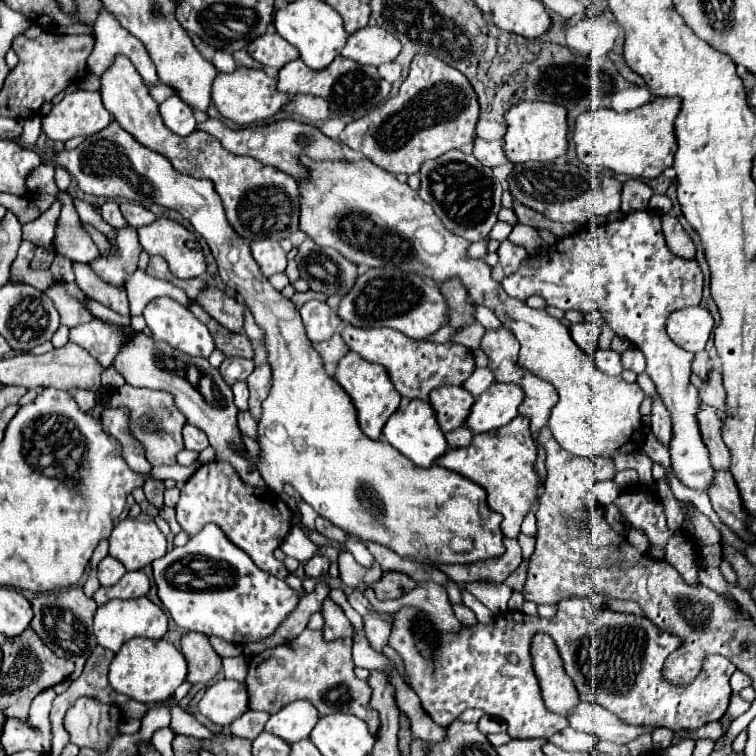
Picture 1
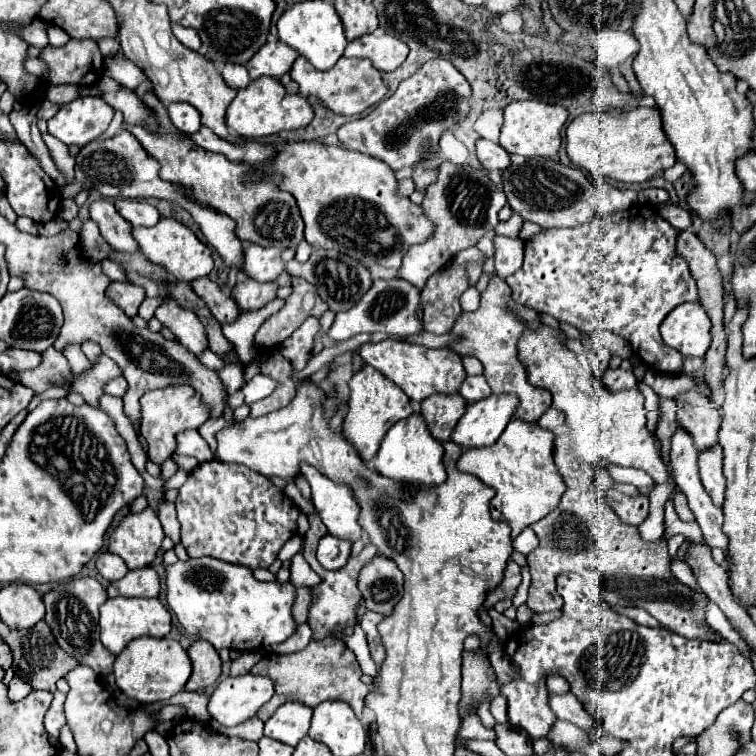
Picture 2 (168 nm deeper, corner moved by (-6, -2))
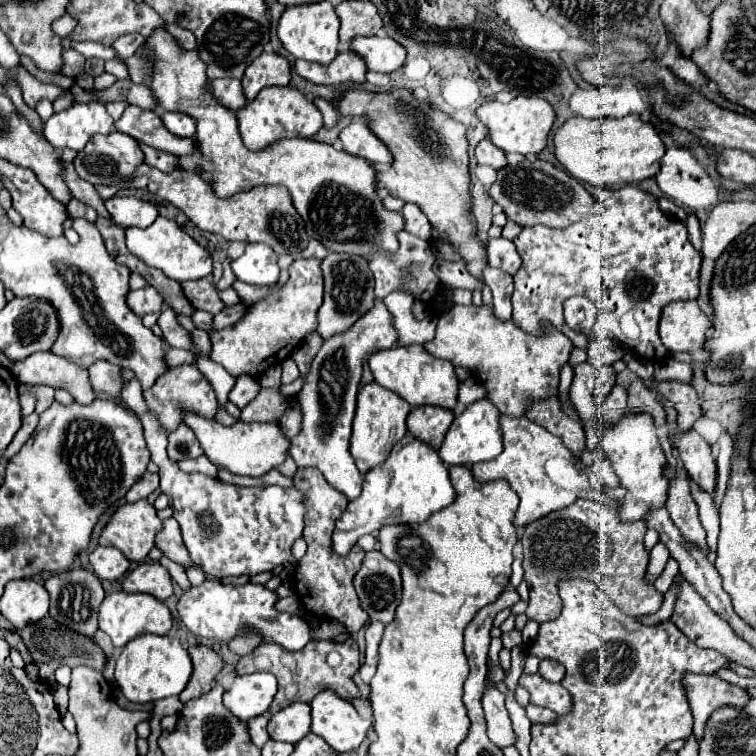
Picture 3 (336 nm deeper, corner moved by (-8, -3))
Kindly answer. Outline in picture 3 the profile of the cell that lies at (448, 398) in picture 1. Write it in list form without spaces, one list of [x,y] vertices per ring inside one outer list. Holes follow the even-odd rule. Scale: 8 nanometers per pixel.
[[[422,405],[410,411],[406,425],[418,439],[422,439],[424,443],[428,443],[432,449],[438,451],[452,421],[454,413],[450,409]]]

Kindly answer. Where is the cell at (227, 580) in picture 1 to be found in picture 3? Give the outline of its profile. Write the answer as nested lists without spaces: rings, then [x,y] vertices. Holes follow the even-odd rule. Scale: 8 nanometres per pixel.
[[[206,579],[202,585],[186,589],[176,609],[180,613],[182,623],[198,637],[230,643],[238,635],[246,635],[252,629],[258,635],[262,635],[264,643],[276,643],[286,651],[300,651],[310,641],[310,627],[302,617],[280,613],[276,609],[276,601],[278,601],[276,591],[270,591],[264,585],[256,583],[230,585]]]

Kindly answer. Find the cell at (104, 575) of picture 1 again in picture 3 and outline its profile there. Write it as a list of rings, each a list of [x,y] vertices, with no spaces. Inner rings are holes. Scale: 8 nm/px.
[[[98,547],[98,549],[94,549],[90,553],[90,563],[94,567],[94,573],[100,579],[108,579],[108,581],[120,579],[130,567],[130,561],[114,547]]]

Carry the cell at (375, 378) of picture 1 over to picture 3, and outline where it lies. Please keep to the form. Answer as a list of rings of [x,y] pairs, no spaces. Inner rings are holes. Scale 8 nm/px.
[[[376,381],[362,385],[358,389],[356,399],[356,415],[352,421],[352,439],[350,439],[350,453],[360,469],[360,473],[368,473],[372,467],[386,461],[394,443],[398,443],[406,433],[406,417],[410,413],[410,405],[398,397],[394,391],[378,385]]]

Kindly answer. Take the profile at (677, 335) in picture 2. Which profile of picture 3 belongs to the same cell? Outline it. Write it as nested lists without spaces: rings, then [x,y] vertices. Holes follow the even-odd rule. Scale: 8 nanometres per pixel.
[[[674,301],[662,309],[660,339],[666,349],[684,347],[686,353],[692,353],[702,349],[710,327],[710,317],[696,301]]]

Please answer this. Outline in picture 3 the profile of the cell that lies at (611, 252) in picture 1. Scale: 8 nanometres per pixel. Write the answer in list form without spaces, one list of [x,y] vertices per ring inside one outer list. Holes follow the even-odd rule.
[[[622,187],[610,199],[602,201],[596,215],[586,217],[580,223],[574,223],[566,229],[550,229],[544,225],[524,227],[522,233],[514,239],[514,245],[522,257],[522,267],[514,275],[514,321],[530,333],[538,333],[544,323],[552,323],[558,331],[572,339],[574,347],[586,345],[588,337],[570,329],[562,317],[562,303],[572,295],[588,297],[596,309],[596,323],[592,333],[596,337],[608,337],[628,345],[642,359],[656,363],[662,357],[668,357],[666,347],[658,337],[658,321],[662,307],[672,301],[688,301],[698,297],[698,271],[702,255],[688,241],[686,227],[680,219],[664,213],[658,207],[658,201],[638,187]]]

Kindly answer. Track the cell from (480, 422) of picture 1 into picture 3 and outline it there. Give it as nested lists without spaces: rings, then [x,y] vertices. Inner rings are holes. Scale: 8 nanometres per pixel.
[[[480,399],[468,405],[450,425],[444,443],[440,447],[440,457],[446,465],[474,465],[480,461],[490,461],[502,453],[502,435],[500,435],[500,411],[488,399]]]

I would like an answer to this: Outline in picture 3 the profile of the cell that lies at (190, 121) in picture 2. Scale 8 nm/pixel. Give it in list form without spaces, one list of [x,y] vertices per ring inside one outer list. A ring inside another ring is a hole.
[[[174,111],[162,113],[162,123],[166,125],[166,129],[170,129],[178,137],[196,135],[196,121],[190,119],[190,115],[186,115],[186,113],[174,113]]]

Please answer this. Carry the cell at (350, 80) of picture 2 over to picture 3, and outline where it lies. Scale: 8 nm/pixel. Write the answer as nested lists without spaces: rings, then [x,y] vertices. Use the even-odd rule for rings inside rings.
[[[352,51],[338,53],[338,57],[330,65],[318,65],[310,61],[296,61],[294,71],[316,83],[316,85],[346,85],[346,83],[366,83],[366,63],[360,55]]]

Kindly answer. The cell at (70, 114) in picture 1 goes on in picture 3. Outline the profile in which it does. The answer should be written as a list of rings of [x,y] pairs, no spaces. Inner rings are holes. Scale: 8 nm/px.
[[[74,103],[70,109],[54,113],[44,125],[44,137],[56,149],[84,149],[92,135],[108,135],[112,117],[102,103]]]

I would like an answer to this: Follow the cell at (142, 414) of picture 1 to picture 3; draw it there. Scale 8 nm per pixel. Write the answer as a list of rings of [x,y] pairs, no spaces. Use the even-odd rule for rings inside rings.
[[[194,365],[172,367],[170,371],[166,371],[166,375],[158,377],[152,389],[144,391],[144,399],[146,399],[146,407],[150,407],[152,415],[158,419],[158,423],[166,433],[172,433],[184,421],[186,413],[196,413],[200,417],[214,419],[218,411],[218,401],[212,391],[212,385]]]

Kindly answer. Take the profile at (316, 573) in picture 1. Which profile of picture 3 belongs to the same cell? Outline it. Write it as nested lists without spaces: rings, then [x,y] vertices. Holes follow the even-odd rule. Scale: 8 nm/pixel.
[[[408,431],[392,447],[388,459],[364,475],[360,497],[350,501],[336,521],[332,551],[338,557],[346,557],[362,535],[374,533],[388,523],[422,523],[432,513],[450,505],[454,497],[456,493],[450,483],[448,467],[442,463],[440,455]]]

